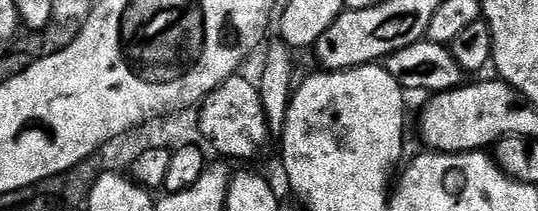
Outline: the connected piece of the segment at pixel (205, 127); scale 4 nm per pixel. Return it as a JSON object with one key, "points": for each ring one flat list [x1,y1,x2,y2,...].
{"points":[[243,75,231,76,222,82,220,88,213,90,199,105,200,132,212,143,212,148,221,157,229,161,252,160,264,152,264,147,270,141,266,114,262,110,260,89,255,83,243,80]]}

